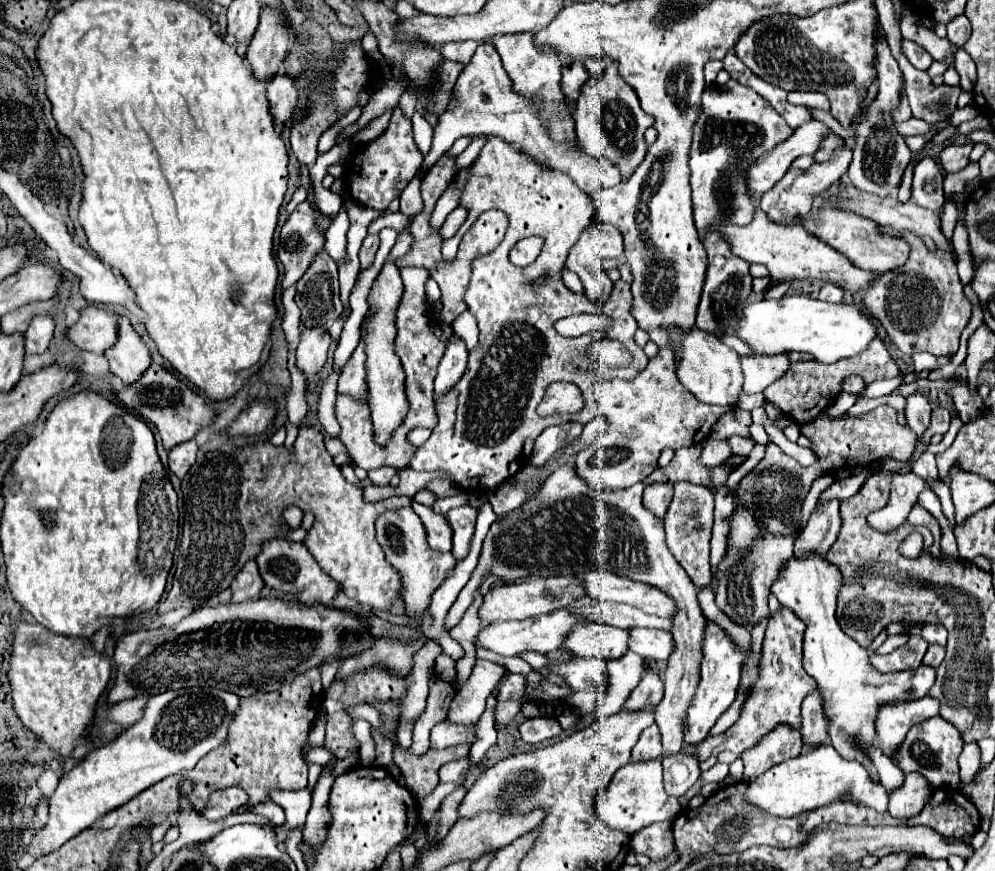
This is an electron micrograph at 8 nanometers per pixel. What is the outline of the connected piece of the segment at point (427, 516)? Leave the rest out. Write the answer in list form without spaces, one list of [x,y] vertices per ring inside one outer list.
[[[412,501],[414,513],[420,517],[424,529],[426,529],[426,541],[436,551],[450,551],[452,549],[452,531],[450,525],[442,515],[436,515],[430,507],[424,507],[416,501]]]

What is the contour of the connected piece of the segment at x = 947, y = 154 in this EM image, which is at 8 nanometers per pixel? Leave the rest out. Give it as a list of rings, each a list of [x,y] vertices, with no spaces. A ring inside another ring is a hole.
[[[968,143],[968,145],[948,145],[944,147],[940,153],[938,153],[938,163],[942,165],[942,169],[946,173],[956,173],[956,171],[962,171],[970,161],[970,151],[972,151],[974,143]]]

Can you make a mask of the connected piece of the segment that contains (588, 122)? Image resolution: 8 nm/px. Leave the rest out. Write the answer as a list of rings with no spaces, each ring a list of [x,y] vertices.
[[[614,61],[608,69],[604,69],[602,75],[590,77],[582,85],[576,103],[578,107],[574,113],[574,121],[576,121],[576,133],[580,145],[592,157],[600,157],[602,153],[612,163],[616,163],[626,181],[646,155],[644,131],[654,123],[654,119],[640,109],[640,101],[634,95],[634,89],[630,89],[626,81],[618,75],[618,65],[614,65]]]

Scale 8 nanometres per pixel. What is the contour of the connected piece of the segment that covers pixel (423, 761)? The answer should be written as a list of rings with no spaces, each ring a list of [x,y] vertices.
[[[394,745],[394,761],[400,767],[406,787],[412,791],[414,797],[420,800],[434,791],[438,785],[438,769],[456,759],[464,759],[470,751],[470,745],[456,745],[444,751],[428,751],[422,757],[414,757],[408,751],[400,753]]]

